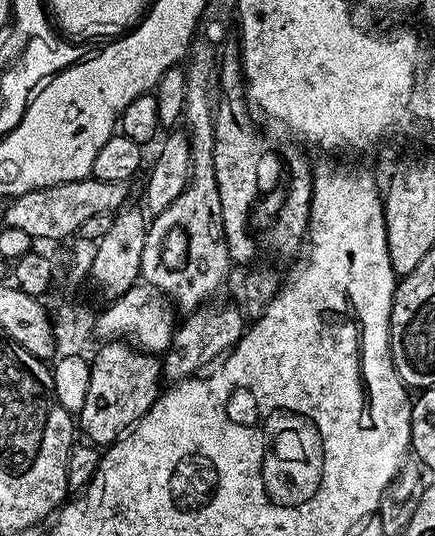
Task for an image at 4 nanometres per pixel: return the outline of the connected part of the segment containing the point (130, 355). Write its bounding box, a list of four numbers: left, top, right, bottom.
[89,340,163,426]

